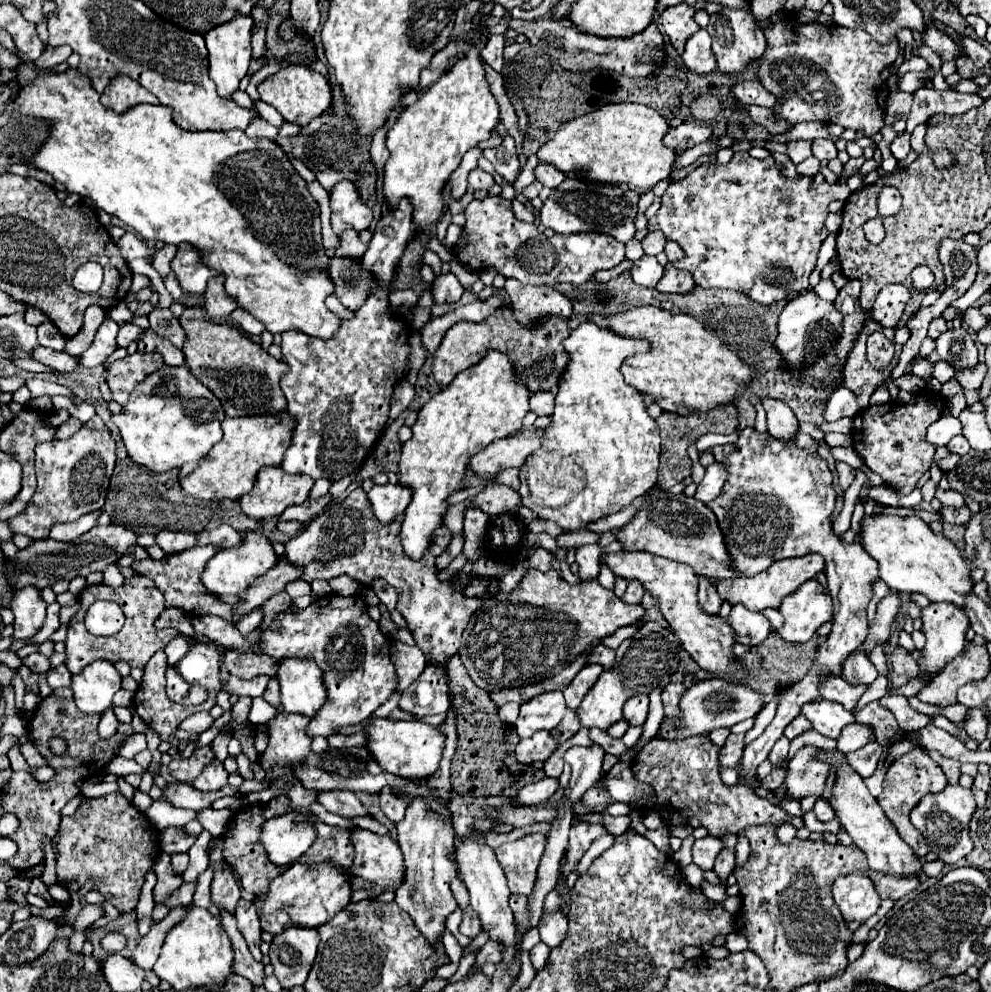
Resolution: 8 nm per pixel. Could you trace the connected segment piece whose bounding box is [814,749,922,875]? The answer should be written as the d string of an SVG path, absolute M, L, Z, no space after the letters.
M820 749L814 755L818 761L824 761L836 775L834 775L834 787L832 787L832 797L828 799L828 803L832 805L838 821L842 823L844 831L852 837L854 845L860 847L866 857L868 857L868 865L874 871L880 873L896 873L896 875L914 875L914 873L922 873L922 863L920 859L914 855L914 851L900 839L896 827L890 825L888 817L884 815L884 811L880 809L878 801L870 795L870 791L866 789L862 777L850 767L846 755L838 749Z

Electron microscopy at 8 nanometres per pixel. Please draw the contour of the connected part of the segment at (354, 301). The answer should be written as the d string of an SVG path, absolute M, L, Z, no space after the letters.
M332 257L330 275L332 275L332 281L336 285L334 293L338 295L342 305L350 311L358 309L358 305L362 305L364 297L374 289L374 281L360 267L360 261Z

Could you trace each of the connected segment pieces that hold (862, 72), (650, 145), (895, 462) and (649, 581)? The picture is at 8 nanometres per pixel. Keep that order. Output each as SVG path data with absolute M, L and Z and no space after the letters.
M796 13L784 15L774 25L764 29L768 47L772 49L772 61L768 55L758 61L758 81L768 89L774 97L780 97L780 105L776 105L774 117L784 119L788 125L796 125L802 121L824 121L838 123L846 129L864 129L866 137L872 137L884 125L884 111L889 95L888 86L880 79L880 71L898 59L900 49L898 41L888 45L876 43L868 33L854 31L838 25L822 25L822 23L800 23Z
M608 103L588 115L560 125L554 139L546 141L538 149L536 157L566 175L574 173L586 181L626 183L632 187L650 189L672 173L670 167L676 159L676 153L662 145L666 131L666 119L648 105Z
M922 391L916 405L890 401L886 405L870 405L854 417L854 449L864 459L864 463L884 479L886 485L898 487L900 495L910 493L930 471L936 447L926 441L926 429L940 417L940 405L940 393Z
M622 551L622 553L606 553L604 555L604 563L620 577L632 581L638 579L646 591L650 591L660 605L662 615L666 617L670 629L680 637L684 649L688 651L688 655L692 655L692 659L706 671L712 673L720 673L720 675L742 675L744 681L748 681L750 671L736 661L734 655L734 631L732 625L728 625L728 621L720 615L708 615L700 609L698 605L698 577L694 575L690 565L678 563L678 561L670 561L652 553L630 553L630 551Z

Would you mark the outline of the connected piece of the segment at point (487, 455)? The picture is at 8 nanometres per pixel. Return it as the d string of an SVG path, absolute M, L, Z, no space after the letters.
M522 429L520 433L492 441L486 449L472 457L468 469L476 471L480 477L494 477L502 469L508 467L522 467L528 455L532 455L542 441L544 429Z

